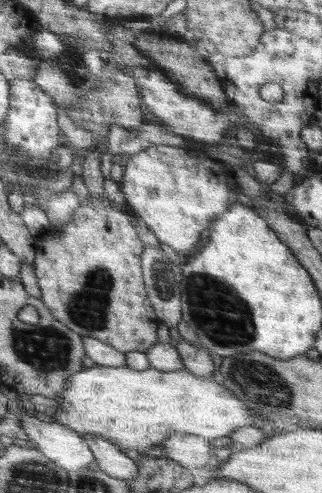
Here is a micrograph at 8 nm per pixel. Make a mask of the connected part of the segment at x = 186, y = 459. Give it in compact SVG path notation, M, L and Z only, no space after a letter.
M175 433L161 445L163 455L184 467L202 469L212 459L212 442L194 434Z

